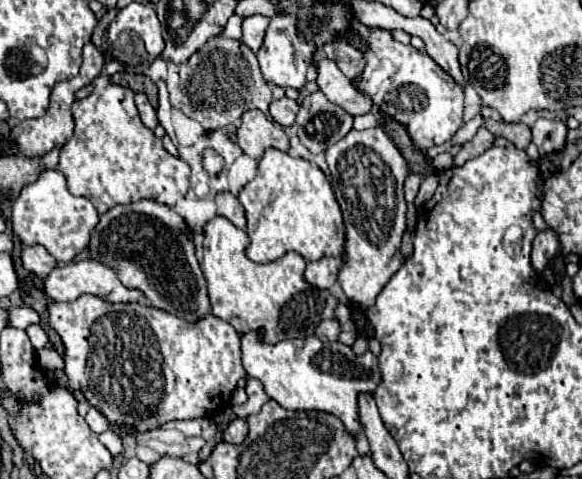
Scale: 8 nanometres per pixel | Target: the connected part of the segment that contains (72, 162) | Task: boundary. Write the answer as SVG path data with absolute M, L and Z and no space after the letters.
M103 67L101 73L93 79L93 93L87 95L85 99L75 101L71 107L75 131L73 137L61 147L57 169L65 175L69 191L73 195L81 195L89 199L101 215L115 205L129 205L139 199L153 199L157 203L165 203L173 207L189 191L189 173L191 173L189 165L179 157L169 155L161 139L157 139L153 131L141 123L133 97L135 93L129 87L111 83Z

